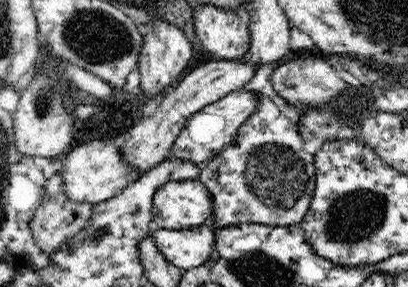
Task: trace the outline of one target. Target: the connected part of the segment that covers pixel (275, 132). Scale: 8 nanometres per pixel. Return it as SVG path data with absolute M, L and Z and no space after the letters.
M258 93L258 106L249 119L238 129L233 140L207 162L197 180L204 182L213 195L213 226L256 223L268 226L300 224L310 212L315 189L314 155L304 151L304 142L292 122L278 109L266 94Z

